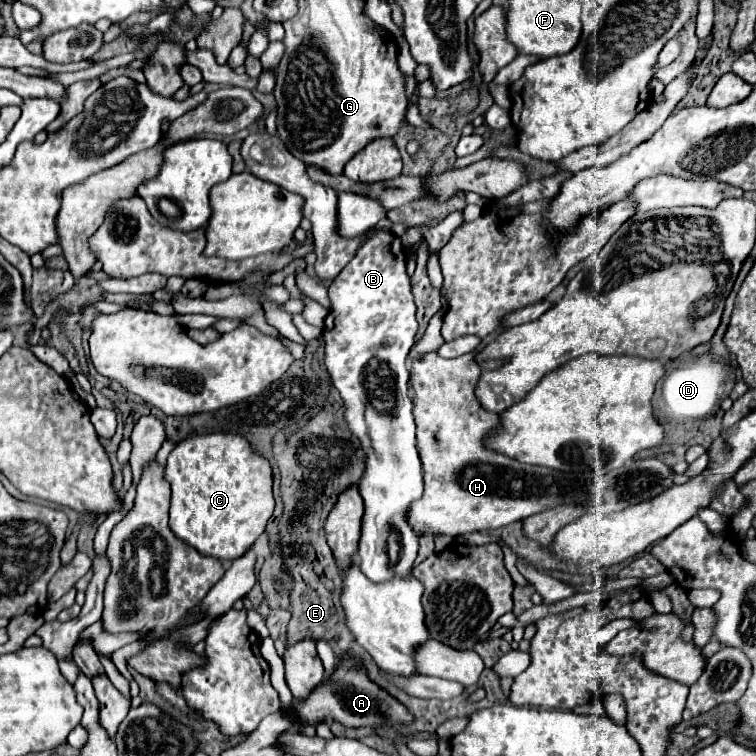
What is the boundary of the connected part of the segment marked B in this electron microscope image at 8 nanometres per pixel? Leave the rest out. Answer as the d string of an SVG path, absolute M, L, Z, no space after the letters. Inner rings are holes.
M374 232L368 242L362 244L354 260L338 274L330 284L332 312L326 316L324 328L324 364L332 374L334 386L338 388L346 404L346 422L354 436L360 438L366 452L366 472L360 484L360 496L364 498L364 518L362 518L362 538L360 538L360 570L372 582L388 582L394 576L408 578L412 574L412 564L418 552L418 536L406 524L406 508L412 500L422 496L422 464L416 450L416 424L412 416L412 400L408 396L406 358L414 346L414 336L418 330L416 304L410 292L410 278L406 274L406 252L400 240L390 240L386 232ZM376 396L394 396L394 406L386 410L378 406Z

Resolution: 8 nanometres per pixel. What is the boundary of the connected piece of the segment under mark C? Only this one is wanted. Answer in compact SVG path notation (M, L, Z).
M194 434L168 456L166 478L172 486L170 528L204 556L240 558L264 532L274 512L272 466L240 434Z

